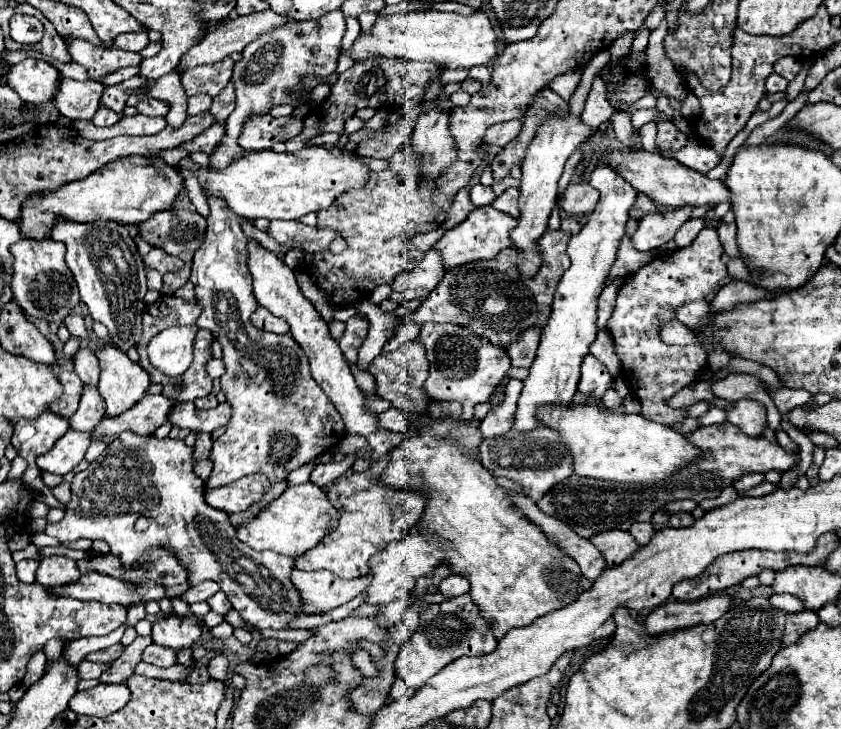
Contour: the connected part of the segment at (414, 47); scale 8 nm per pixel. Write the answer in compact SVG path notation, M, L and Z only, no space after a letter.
M436 10L420 12L400 12L382 16L378 14L372 30L368 34L360 32L356 42L348 48L348 56L354 62L364 62L370 58L406 58L418 62L436 62L446 68L466 68L486 66L496 54L496 34L484 12L474 12L470 16L446 14Z

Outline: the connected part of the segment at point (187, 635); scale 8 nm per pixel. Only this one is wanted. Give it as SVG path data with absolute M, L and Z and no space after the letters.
M170 612L152 624L152 640L160 646L174 648L176 652L184 646L192 646L200 634L202 630L194 616L176 616Z

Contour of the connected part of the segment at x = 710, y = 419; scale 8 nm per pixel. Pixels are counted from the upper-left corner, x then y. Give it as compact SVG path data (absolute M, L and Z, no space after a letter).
M710 408L704 416L700 416L700 426L710 426L710 424L722 424L722 408Z

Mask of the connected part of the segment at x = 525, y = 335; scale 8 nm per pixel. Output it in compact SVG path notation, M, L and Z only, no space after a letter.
M528 328L518 336L518 340L510 342L506 350L512 358L512 366L530 368L536 358L538 342L540 342L540 328Z

